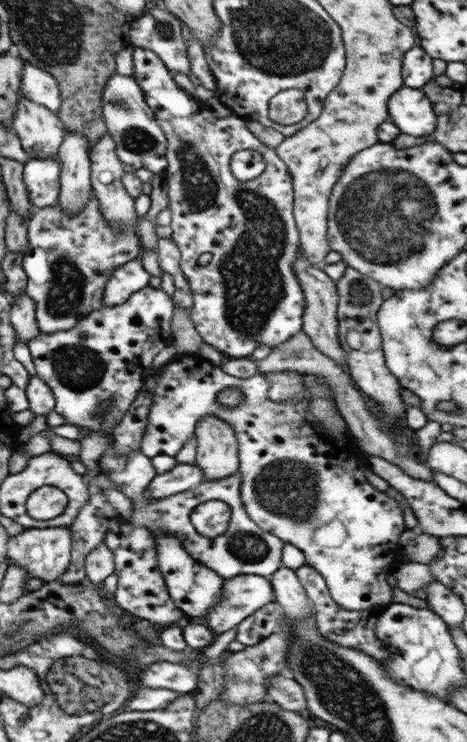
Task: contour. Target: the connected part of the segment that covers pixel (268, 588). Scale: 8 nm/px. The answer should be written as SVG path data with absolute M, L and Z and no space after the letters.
M244 574L223 581L222 599L206 614L208 626L221 634L234 629L244 618L275 601L273 586L266 577Z

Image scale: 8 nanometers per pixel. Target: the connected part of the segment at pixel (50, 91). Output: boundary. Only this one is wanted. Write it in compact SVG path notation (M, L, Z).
M23 60L23 77L19 94L48 107L48 110L56 114L60 111L62 94L59 83L51 74L27 60Z

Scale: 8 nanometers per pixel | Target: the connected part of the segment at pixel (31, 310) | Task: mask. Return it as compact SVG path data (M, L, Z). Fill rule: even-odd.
M25 290L11 299L9 317L12 326L18 338L28 344L31 338L41 333L35 317L35 300Z

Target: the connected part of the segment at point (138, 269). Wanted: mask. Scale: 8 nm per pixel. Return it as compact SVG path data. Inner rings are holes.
M141 257L114 269L106 283L103 296L104 306L120 305L126 302L131 294L149 285L151 274L142 265Z

